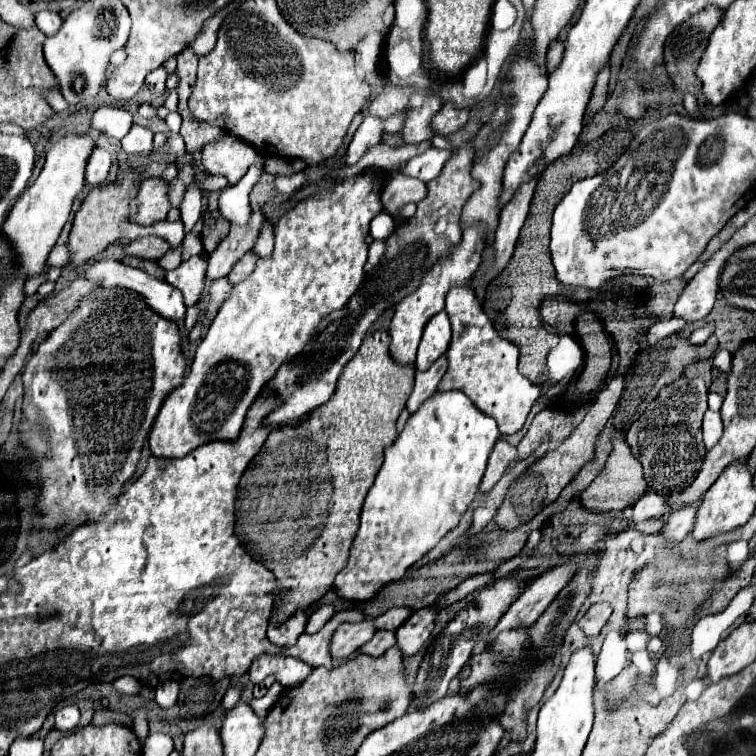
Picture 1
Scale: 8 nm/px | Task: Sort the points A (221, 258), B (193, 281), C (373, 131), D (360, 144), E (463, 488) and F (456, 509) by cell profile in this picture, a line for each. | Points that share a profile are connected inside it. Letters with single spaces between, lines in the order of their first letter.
A
B
C D
E F

